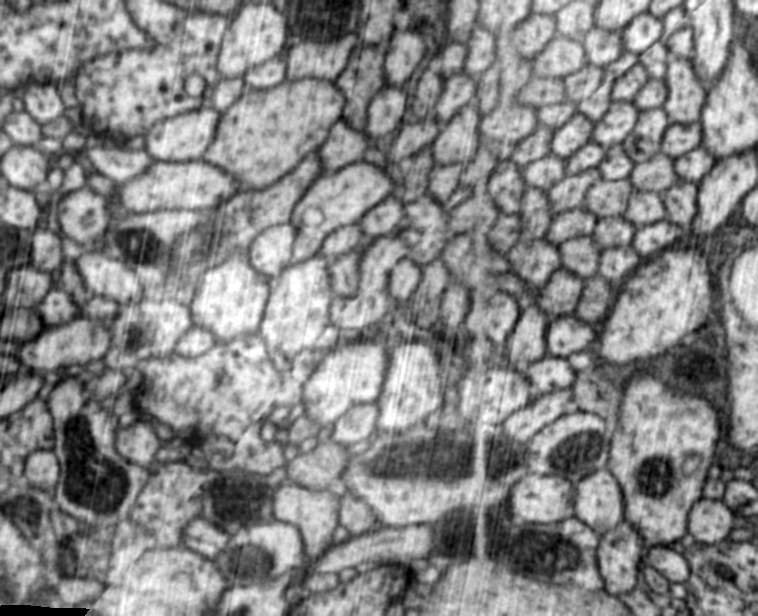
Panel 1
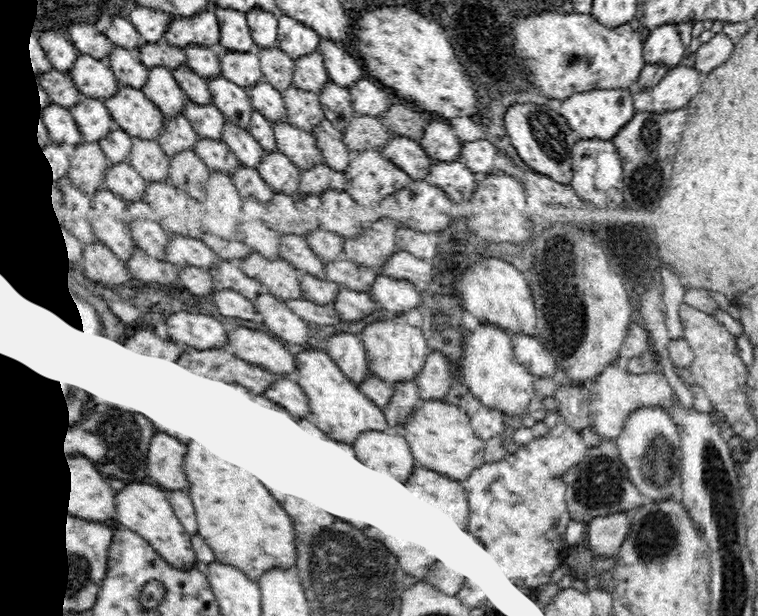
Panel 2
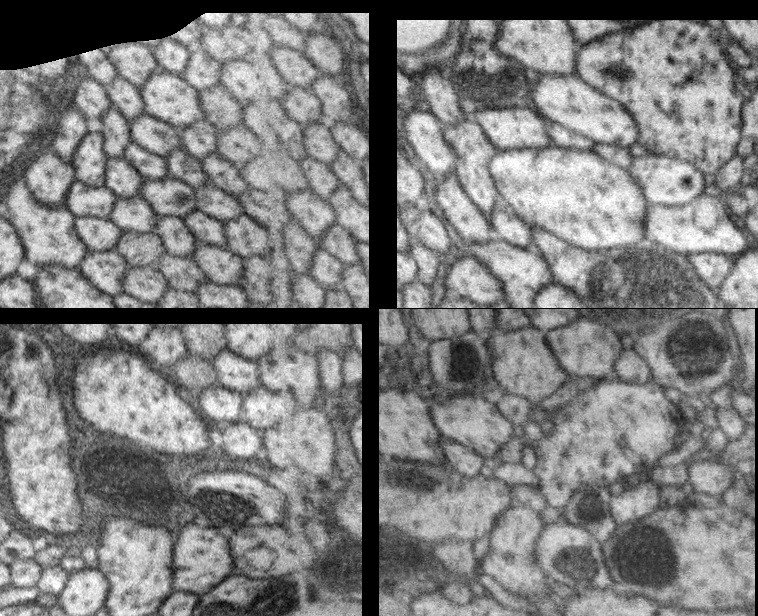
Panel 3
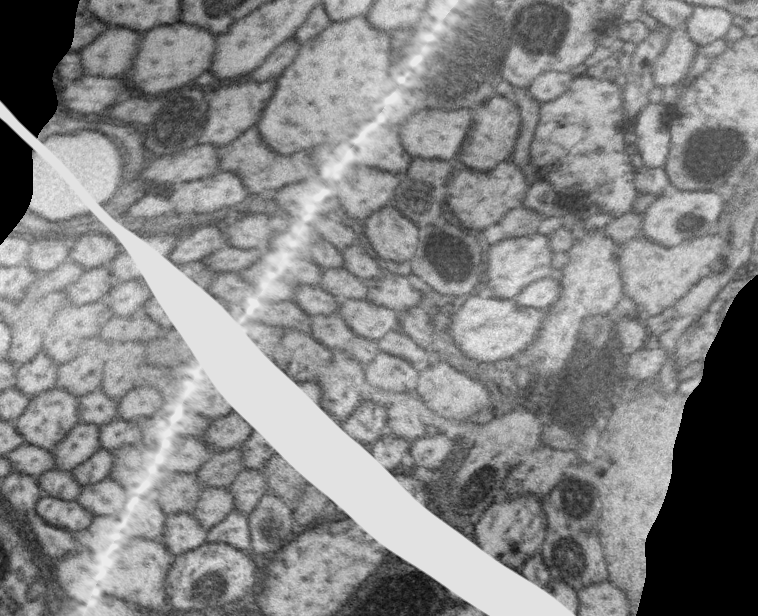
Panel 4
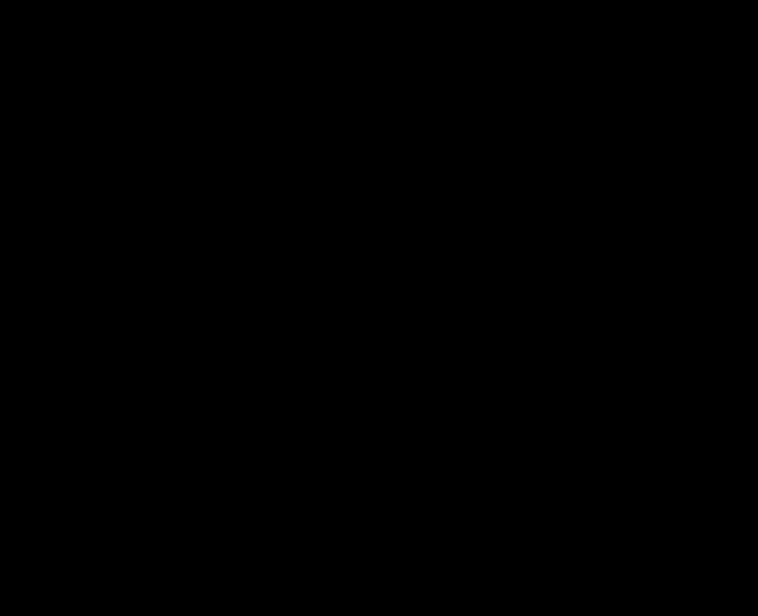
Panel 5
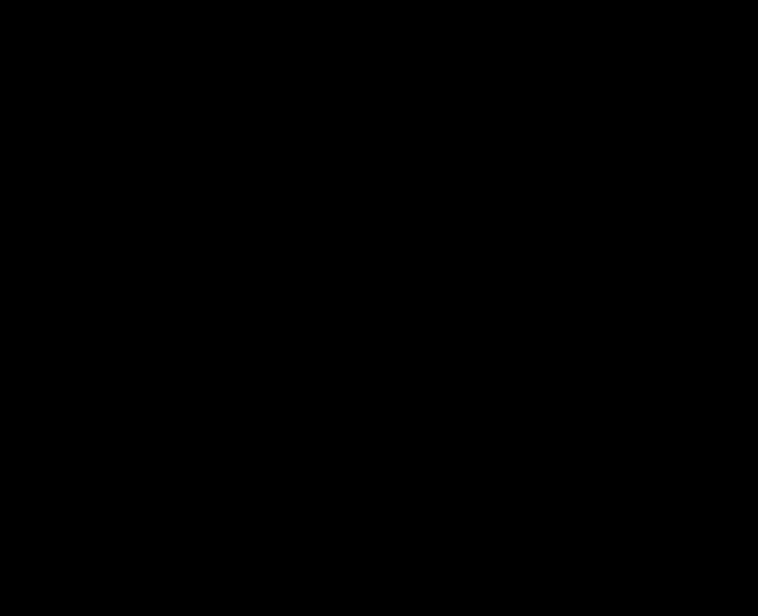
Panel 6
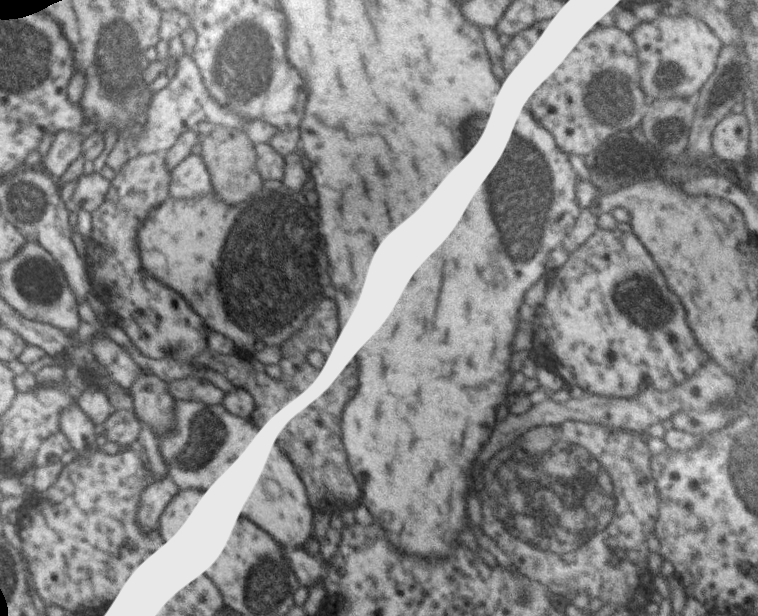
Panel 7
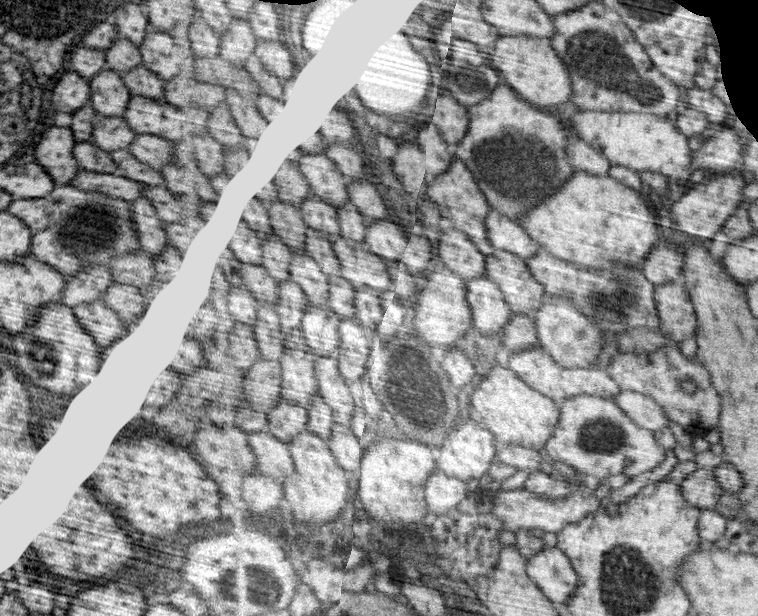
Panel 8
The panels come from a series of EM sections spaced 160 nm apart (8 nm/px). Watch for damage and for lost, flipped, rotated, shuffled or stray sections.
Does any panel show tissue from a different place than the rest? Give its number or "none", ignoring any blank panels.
7

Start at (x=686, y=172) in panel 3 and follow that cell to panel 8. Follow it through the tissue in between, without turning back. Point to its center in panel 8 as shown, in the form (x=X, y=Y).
(x=725, y=151)

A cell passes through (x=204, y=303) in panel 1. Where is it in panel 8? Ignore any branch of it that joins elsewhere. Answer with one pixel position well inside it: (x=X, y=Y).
(x=558, y=383)

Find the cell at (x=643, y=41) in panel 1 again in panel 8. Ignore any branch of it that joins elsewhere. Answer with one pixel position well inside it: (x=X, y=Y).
(x=148, y=149)

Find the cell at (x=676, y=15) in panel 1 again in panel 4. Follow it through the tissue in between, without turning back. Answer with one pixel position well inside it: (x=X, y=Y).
(x=60, y=485)

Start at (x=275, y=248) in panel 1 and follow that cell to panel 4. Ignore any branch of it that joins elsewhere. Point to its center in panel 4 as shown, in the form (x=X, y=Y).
(x=438, y=131)

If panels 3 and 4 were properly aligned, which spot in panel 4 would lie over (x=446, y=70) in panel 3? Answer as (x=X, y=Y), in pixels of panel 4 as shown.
(x=132, y=170)

